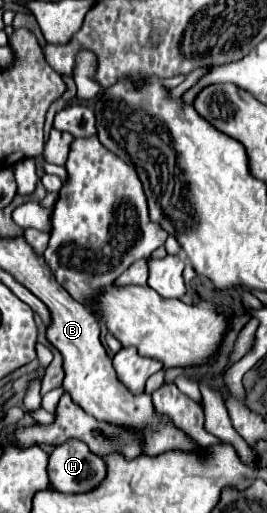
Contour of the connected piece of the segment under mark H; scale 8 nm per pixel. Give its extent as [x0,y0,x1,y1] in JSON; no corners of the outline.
[48,439,104,493]

